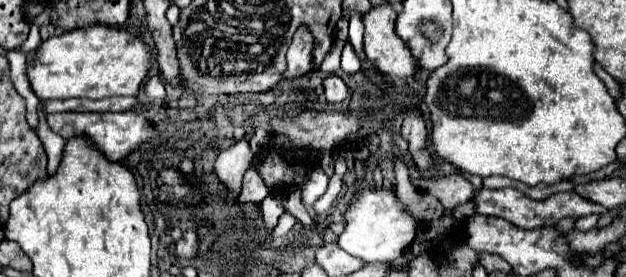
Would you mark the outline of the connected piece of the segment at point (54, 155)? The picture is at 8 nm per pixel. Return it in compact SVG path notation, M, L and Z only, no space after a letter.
M43 101L39 103L37 107L37 115L39 115L39 123L37 123L37 137L41 139L43 147L45 147L45 153L49 155L49 169L47 171L53 171L59 167L59 161L61 161L61 153L63 153L63 137L61 135L55 135L55 131L51 131L51 127L47 127L47 119L45 119L45 111L43 111Z

